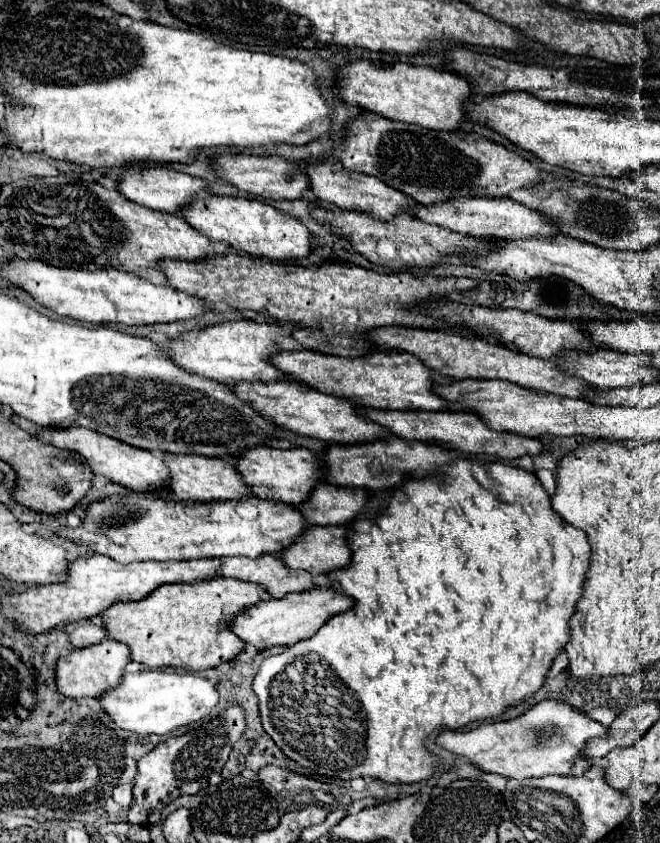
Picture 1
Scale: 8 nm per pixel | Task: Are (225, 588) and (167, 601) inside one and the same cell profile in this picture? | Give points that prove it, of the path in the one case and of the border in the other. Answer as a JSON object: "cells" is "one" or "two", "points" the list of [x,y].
{"cells":"one","points":[[204,594],[188,598]]}

